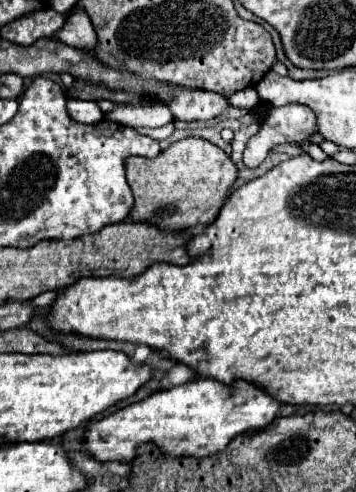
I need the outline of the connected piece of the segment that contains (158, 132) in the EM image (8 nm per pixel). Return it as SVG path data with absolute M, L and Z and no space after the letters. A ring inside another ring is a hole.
M173 122L171 124L167 124L167 126L163 126L163 128L137 128L137 132L139 134L145 134L145 136L151 136L153 140L165 140L165 138L169 138L171 134L173 134Z

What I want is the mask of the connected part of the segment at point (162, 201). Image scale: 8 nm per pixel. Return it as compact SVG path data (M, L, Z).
M185 138L151 160L131 156L123 164L135 198L129 220L153 224L163 232L183 232L197 224L209 226L215 222L231 184L237 178L237 166L231 158L219 146L203 138Z

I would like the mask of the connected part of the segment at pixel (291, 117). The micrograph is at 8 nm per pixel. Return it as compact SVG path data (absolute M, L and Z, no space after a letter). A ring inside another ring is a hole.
M287 104L281 108L271 108L261 130L245 146L245 164L257 168L273 146L287 142L307 142L315 134L315 114L307 106Z

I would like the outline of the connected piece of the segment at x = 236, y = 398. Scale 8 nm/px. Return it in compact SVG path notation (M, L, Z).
M211 378L191 380L187 384L155 392L149 398L129 404L101 420L89 422L83 434L83 446L99 462L131 462L139 444L155 444L163 456L203 458L221 452L237 434L265 428L277 416L281 404L249 382L225 386Z

